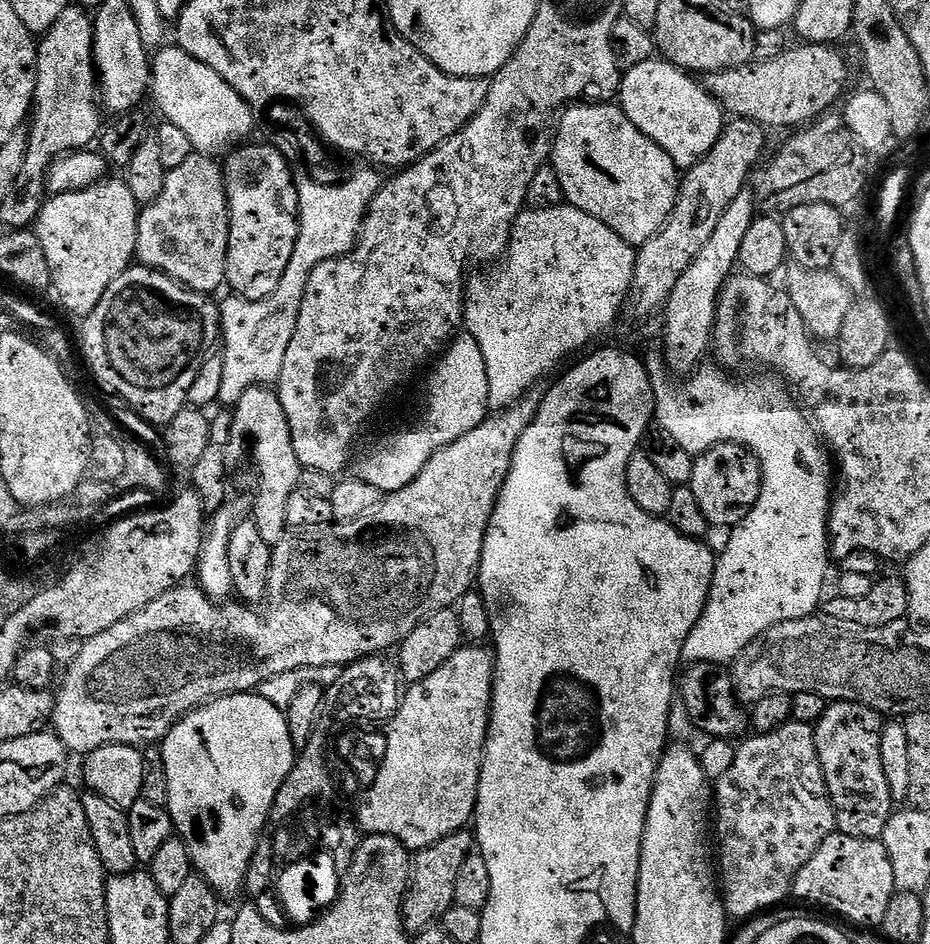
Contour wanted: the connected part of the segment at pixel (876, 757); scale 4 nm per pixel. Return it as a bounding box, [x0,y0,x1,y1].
[815,702,893,815]

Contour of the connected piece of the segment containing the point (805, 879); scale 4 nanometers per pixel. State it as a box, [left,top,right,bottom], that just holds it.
[795,838,898,928]

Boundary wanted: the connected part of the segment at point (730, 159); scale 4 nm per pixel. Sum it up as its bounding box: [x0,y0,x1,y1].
[667,119,767,228]

